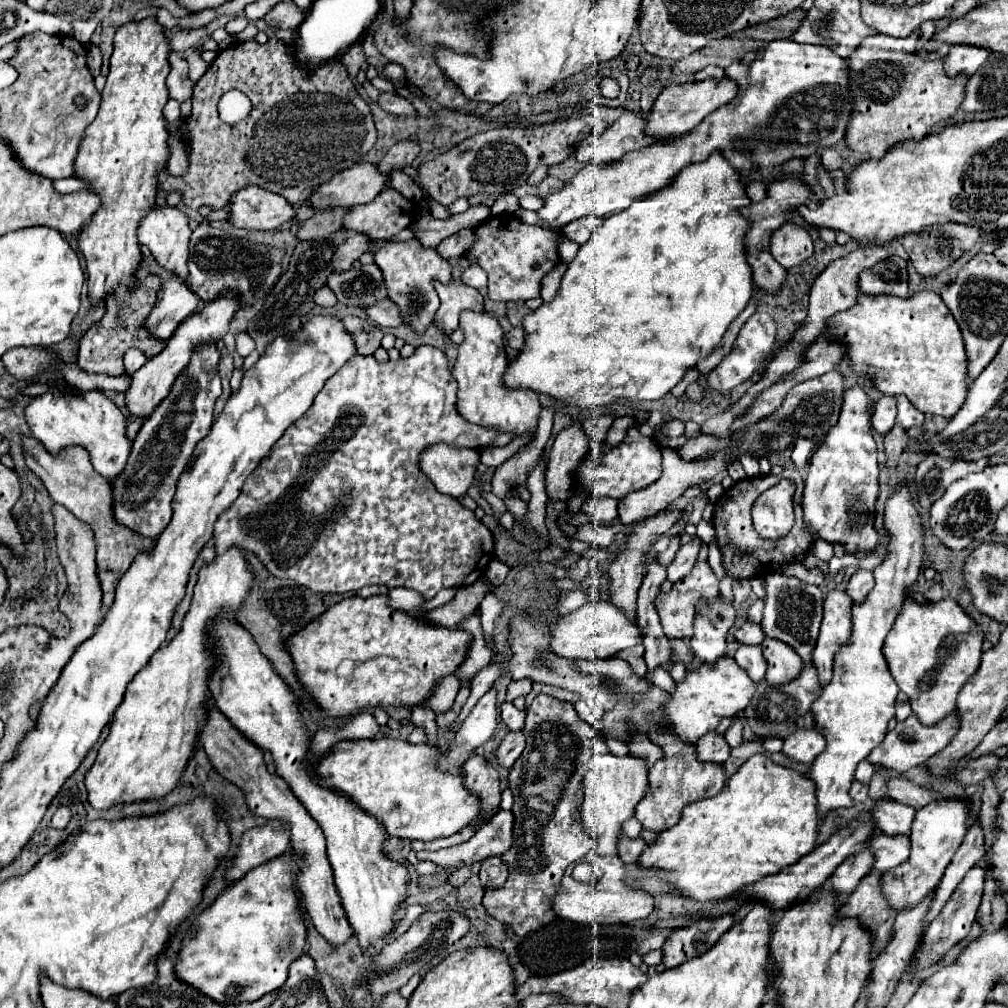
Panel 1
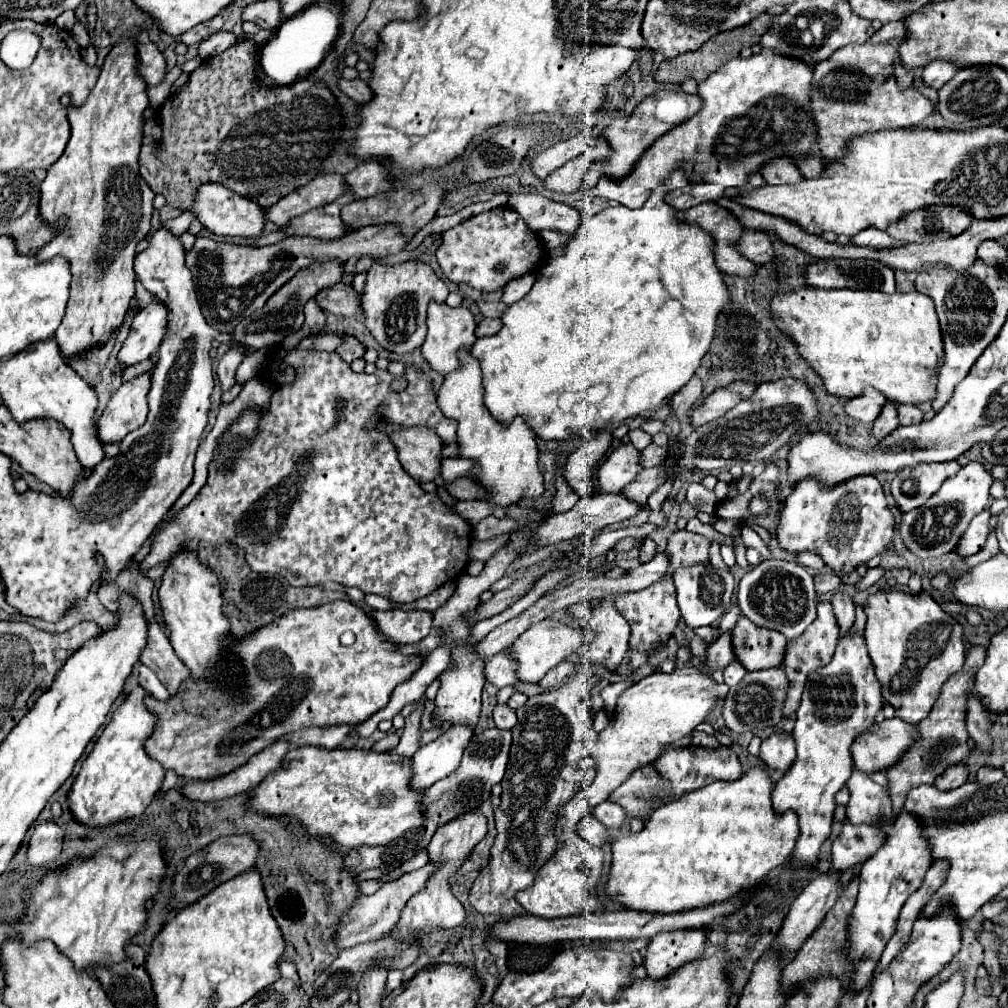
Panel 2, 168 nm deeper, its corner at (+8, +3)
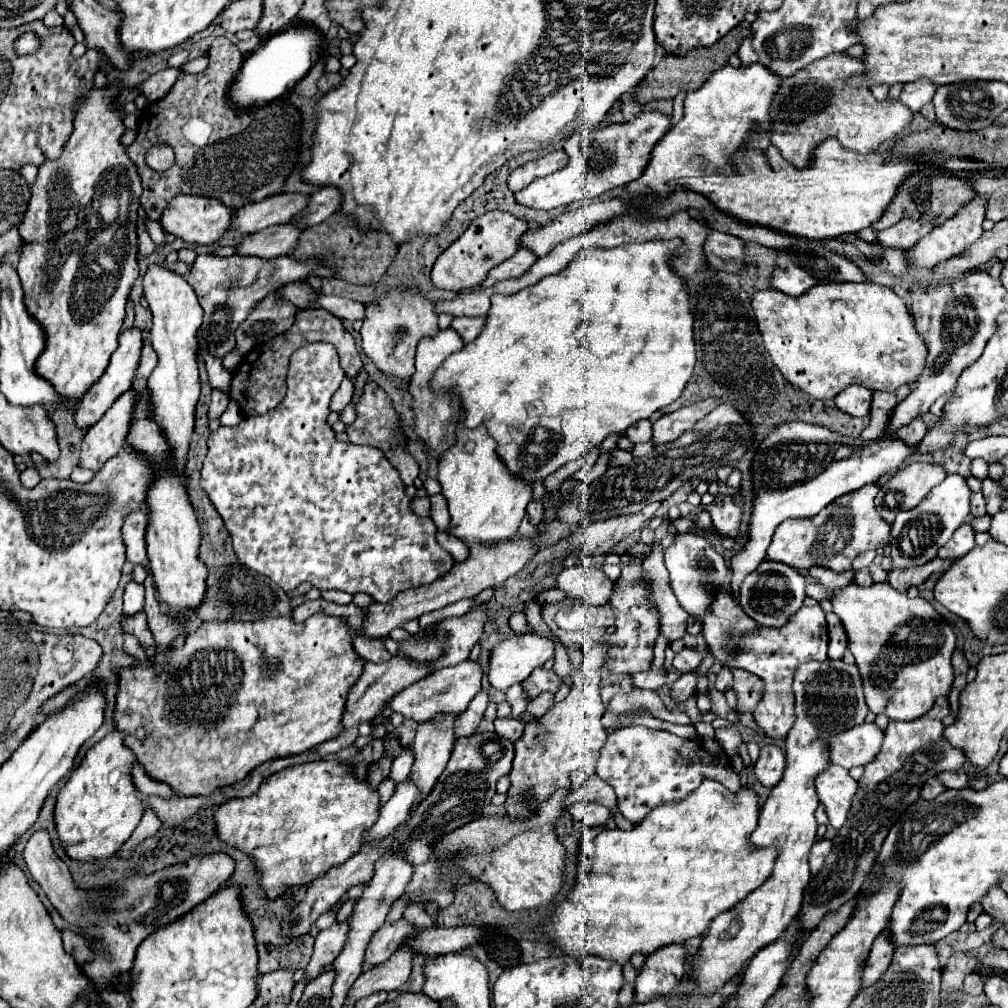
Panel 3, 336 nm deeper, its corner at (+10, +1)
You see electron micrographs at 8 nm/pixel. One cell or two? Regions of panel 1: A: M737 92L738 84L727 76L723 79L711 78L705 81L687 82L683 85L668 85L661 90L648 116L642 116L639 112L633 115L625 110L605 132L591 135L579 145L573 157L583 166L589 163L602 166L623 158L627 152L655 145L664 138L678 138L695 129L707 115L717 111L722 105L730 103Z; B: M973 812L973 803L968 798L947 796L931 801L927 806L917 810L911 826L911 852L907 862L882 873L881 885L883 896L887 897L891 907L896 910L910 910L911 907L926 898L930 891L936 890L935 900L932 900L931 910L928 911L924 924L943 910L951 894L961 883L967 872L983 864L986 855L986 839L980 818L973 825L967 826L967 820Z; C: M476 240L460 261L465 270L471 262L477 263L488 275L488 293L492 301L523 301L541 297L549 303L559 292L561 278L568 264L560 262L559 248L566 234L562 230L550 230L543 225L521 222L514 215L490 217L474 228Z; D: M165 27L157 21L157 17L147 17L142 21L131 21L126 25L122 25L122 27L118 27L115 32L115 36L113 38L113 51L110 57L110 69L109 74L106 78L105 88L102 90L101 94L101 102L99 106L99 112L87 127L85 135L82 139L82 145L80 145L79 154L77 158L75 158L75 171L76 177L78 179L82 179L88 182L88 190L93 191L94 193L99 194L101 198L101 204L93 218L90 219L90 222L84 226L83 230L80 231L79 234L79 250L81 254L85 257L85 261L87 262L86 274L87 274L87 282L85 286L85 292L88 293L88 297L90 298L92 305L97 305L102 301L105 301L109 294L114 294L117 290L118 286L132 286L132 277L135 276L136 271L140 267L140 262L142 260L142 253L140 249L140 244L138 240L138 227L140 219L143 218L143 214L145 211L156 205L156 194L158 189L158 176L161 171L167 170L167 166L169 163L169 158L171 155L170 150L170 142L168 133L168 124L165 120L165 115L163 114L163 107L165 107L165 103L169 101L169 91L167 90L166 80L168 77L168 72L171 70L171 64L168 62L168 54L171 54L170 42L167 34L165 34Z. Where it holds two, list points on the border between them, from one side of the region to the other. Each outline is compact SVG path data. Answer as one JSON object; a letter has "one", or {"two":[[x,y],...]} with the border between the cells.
{"A":{"two":[[646,116],[644,130],[659,140]]},"B":{"two":[[968,826],[966,834],[944,869],[935,887],[936,889]]},"C":{"two":[[559,261],[541,280],[540,295]]},"D":"one"}

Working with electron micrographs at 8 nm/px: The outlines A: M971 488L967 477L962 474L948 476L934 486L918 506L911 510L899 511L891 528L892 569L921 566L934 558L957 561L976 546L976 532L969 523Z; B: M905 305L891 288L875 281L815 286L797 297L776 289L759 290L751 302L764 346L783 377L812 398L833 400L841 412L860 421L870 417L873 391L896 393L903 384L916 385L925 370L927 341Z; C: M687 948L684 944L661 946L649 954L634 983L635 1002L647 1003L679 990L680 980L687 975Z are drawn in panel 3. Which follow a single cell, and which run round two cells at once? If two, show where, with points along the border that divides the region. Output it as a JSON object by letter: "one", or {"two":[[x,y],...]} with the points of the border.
{"A":{"two":[[968,522],[962,524],[953,533],[936,552],[936,556]]},"B":{"two":[[872,391],[862,384],[851,384],[847,385],[832,399]]},"C":"one"}

